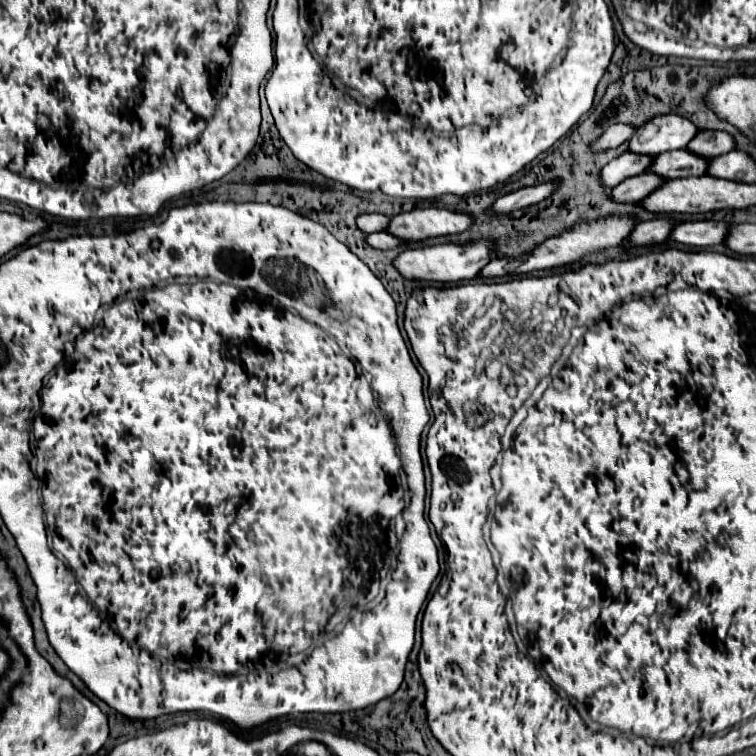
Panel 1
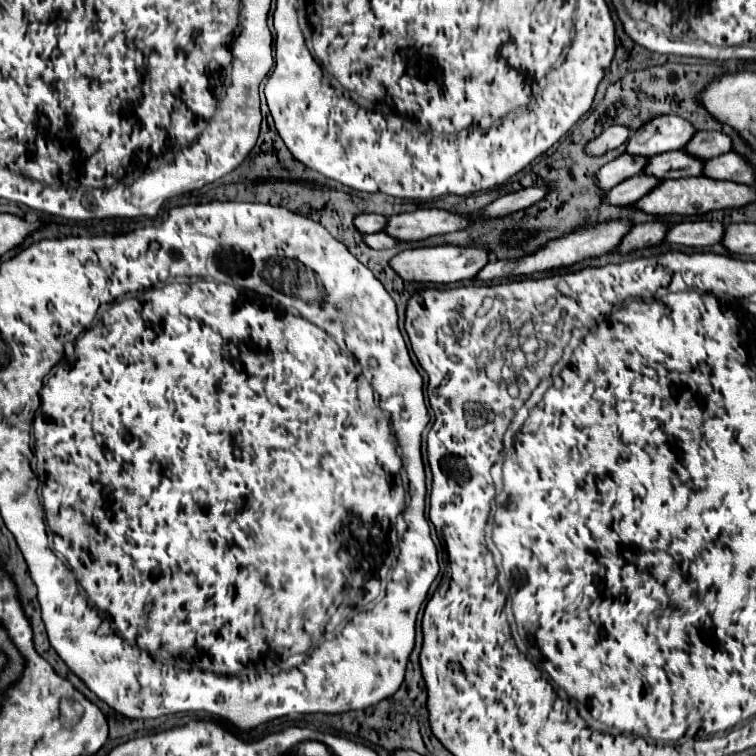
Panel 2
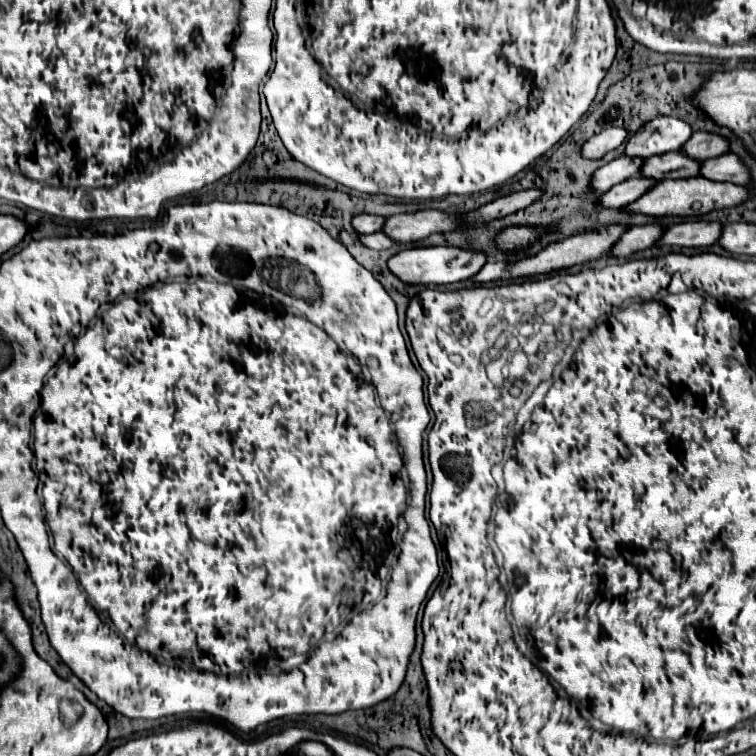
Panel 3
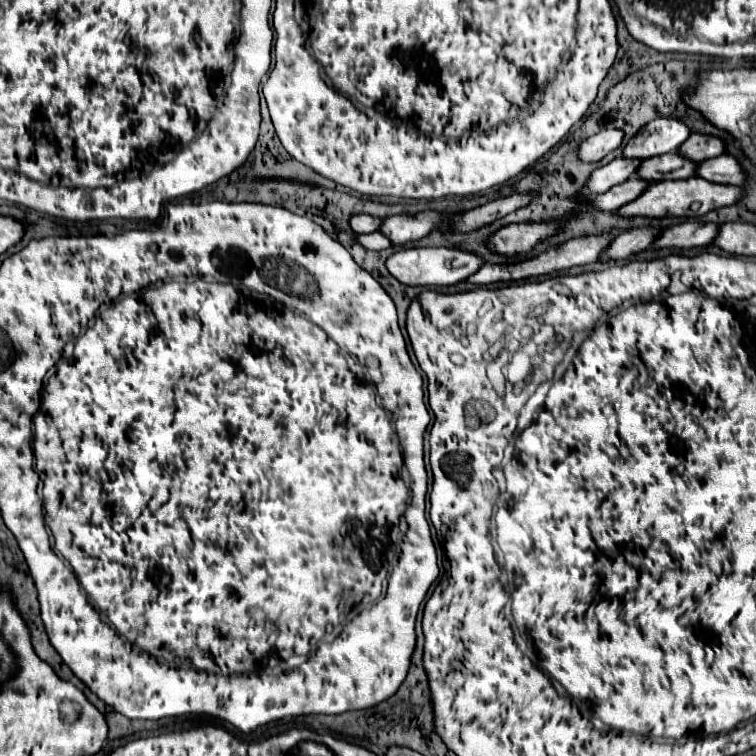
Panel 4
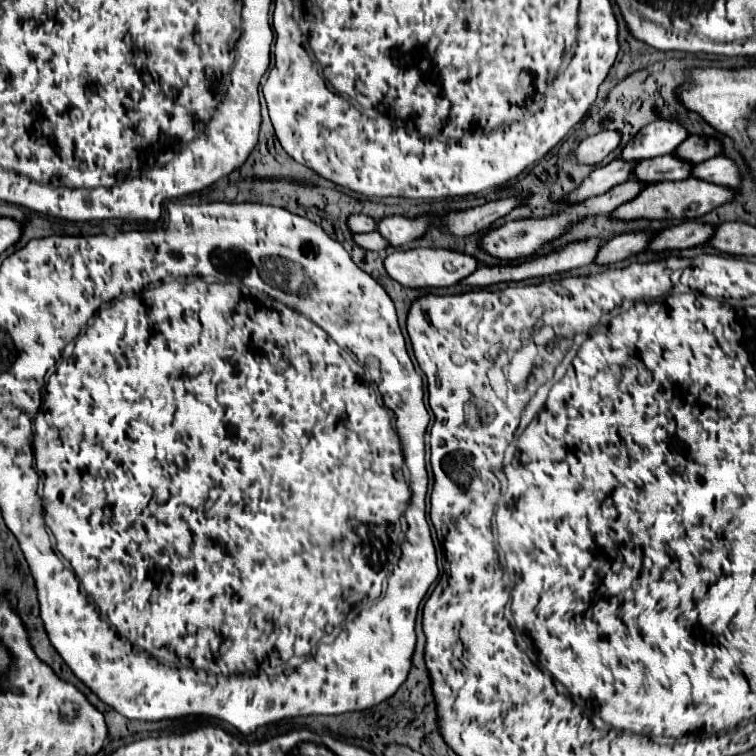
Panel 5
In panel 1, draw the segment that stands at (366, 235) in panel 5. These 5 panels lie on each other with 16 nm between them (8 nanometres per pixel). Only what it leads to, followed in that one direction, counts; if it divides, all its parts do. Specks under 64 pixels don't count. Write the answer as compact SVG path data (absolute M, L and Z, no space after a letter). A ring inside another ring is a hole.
M376 232L376 234L368 234L368 236L366 236L366 242L368 242L372 248L388 250L388 248L396 248L402 240L398 240L396 236L392 236L392 234L388 234L388 232Z

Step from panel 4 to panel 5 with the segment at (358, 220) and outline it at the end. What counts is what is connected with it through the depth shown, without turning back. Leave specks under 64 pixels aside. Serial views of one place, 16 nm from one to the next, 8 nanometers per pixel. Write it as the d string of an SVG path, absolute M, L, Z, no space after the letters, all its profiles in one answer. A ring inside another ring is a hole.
M356 214L356 216L348 216L346 226L348 226L352 232L372 232L372 230L376 228L376 222L378 222L378 220L370 218L370 216Z

